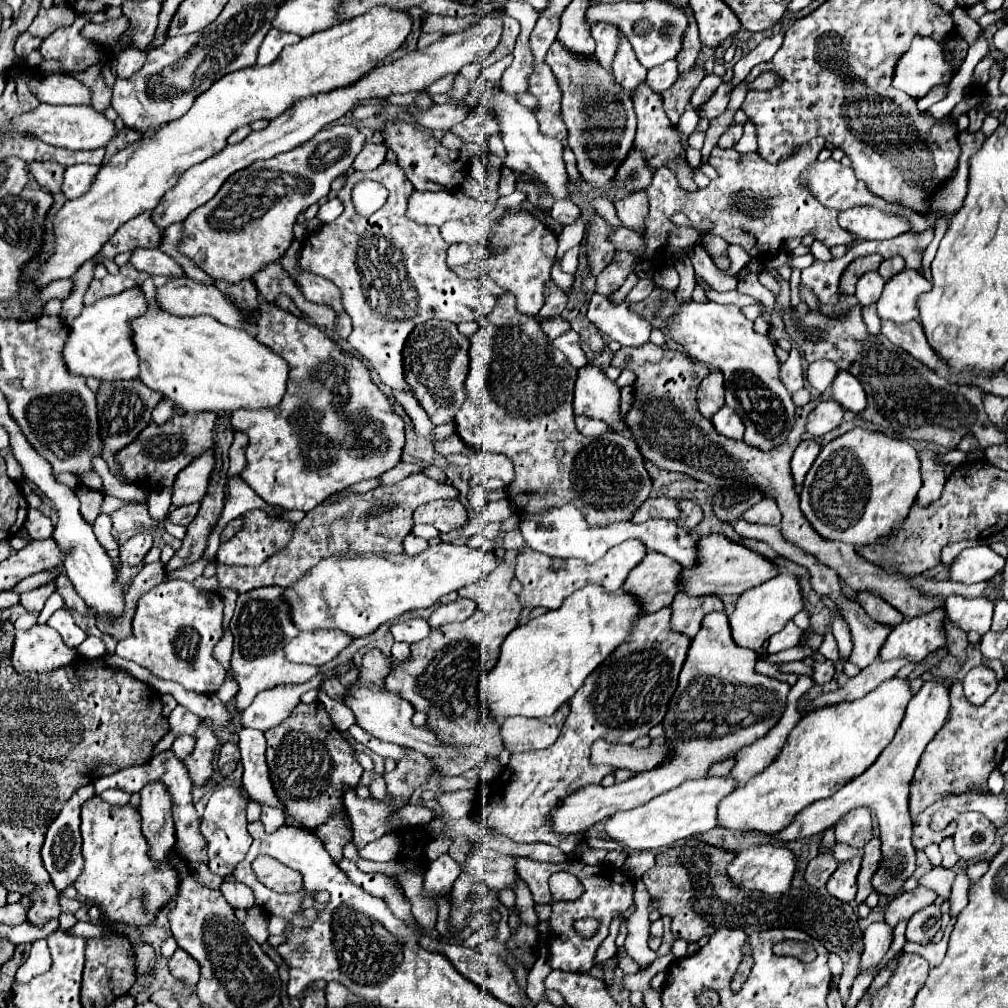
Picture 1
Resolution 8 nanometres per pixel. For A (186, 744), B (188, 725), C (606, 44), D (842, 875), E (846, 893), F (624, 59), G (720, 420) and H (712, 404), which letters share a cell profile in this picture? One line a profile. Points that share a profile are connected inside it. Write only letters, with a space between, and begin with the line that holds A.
A
B
C
D E
F
G
H

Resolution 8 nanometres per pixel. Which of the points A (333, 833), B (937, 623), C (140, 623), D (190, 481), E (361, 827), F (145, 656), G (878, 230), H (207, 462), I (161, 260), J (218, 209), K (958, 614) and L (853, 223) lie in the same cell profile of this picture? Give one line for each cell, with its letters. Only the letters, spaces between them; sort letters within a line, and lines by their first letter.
A
B
C F
D H
E
G L
I
J
K

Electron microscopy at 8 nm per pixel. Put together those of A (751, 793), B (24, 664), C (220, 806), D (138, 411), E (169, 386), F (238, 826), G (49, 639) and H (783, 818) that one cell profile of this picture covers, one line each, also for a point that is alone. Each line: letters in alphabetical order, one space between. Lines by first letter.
A H
B G
C F
D
E

